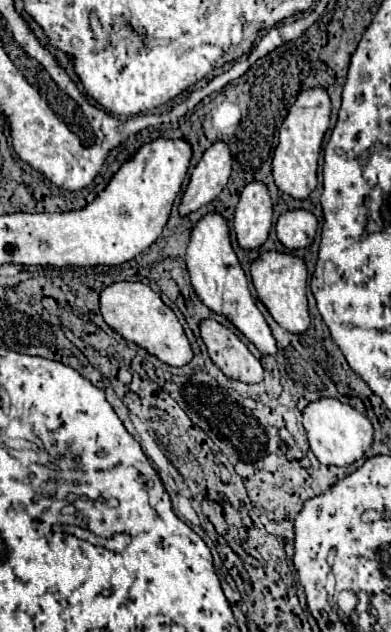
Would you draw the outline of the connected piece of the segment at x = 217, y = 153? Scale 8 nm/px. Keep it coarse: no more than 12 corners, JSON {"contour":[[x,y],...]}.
{"contour":[[212,143],[190,175],[180,215],[216,199],[232,173],[230,147]]}

